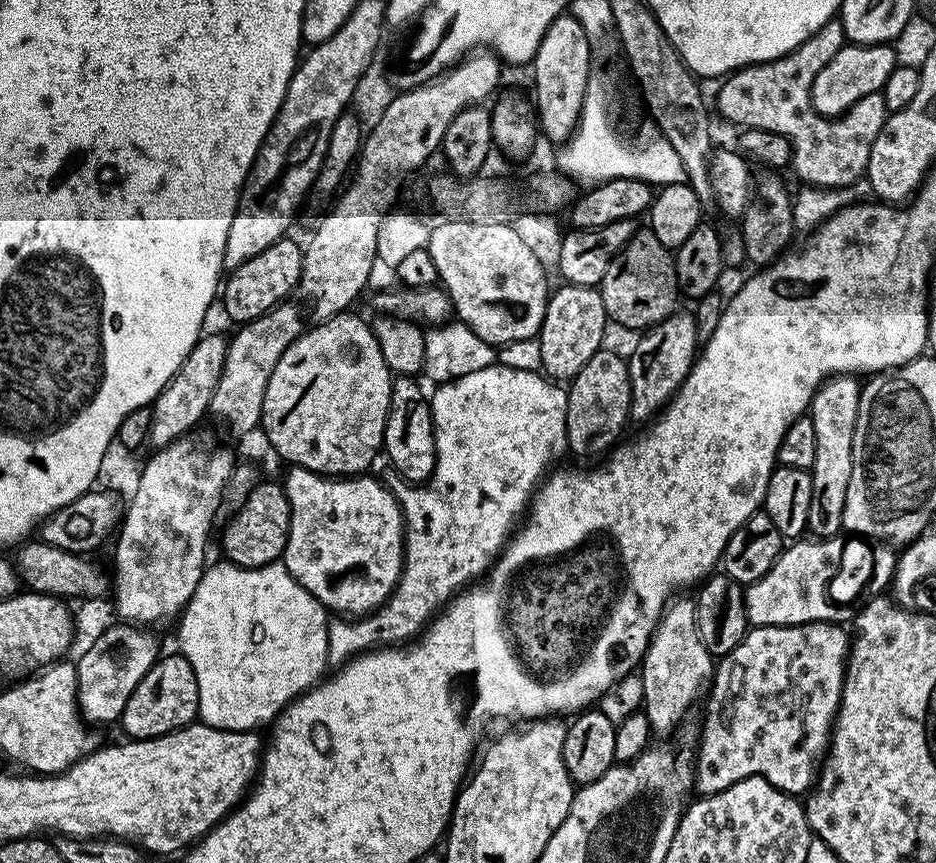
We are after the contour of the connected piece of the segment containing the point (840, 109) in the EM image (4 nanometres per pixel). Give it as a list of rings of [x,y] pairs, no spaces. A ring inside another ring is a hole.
[[[845,43],[838,54],[834,54],[834,58],[830,58],[830,62],[818,70],[812,83],[811,111],[817,116],[835,118],[844,115],[850,106],[854,106],[854,102],[880,92],[898,63],[894,49],[892,44]]]

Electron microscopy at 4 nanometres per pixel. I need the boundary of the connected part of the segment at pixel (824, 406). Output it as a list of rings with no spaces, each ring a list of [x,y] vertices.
[[[855,375],[834,376],[825,380],[814,394],[810,415],[814,422],[814,434],[818,438],[818,455],[814,457],[812,473],[812,493],[810,494],[810,514],[807,531],[813,532],[816,538],[836,538],[841,535],[844,523],[842,510],[846,506],[846,486],[850,486],[850,470],[852,469],[852,447],[854,446],[854,426],[858,418],[858,402],[860,401],[861,381]]]

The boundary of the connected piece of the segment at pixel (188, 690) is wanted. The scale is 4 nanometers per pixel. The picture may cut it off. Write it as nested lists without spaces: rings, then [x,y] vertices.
[[[164,654],[146,674],[146,678],[138,682],[134,694],[130,694],[130,702],[126,702],[118,724],[119,727],[124,727],[125,737],[133,740],[149,740],[185,728],[197,719],[199,710],[198,682],[194,678],[190,662],[186,662],[186,658],[179,654],[173,656]]]

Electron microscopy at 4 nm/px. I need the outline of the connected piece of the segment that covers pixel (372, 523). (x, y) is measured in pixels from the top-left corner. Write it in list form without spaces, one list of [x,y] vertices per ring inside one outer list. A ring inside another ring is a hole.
[[[292,466],[287,470],[282,483],[290,502],[290,530],[283,564],[306,591],[314,594],[314,598],[333,613],[359,618],[381,608],[396,588],[404,568],[404,513],[396,495],[383,483],[379,484],[372,474],[333,478],[311,472],[309,468]]]

